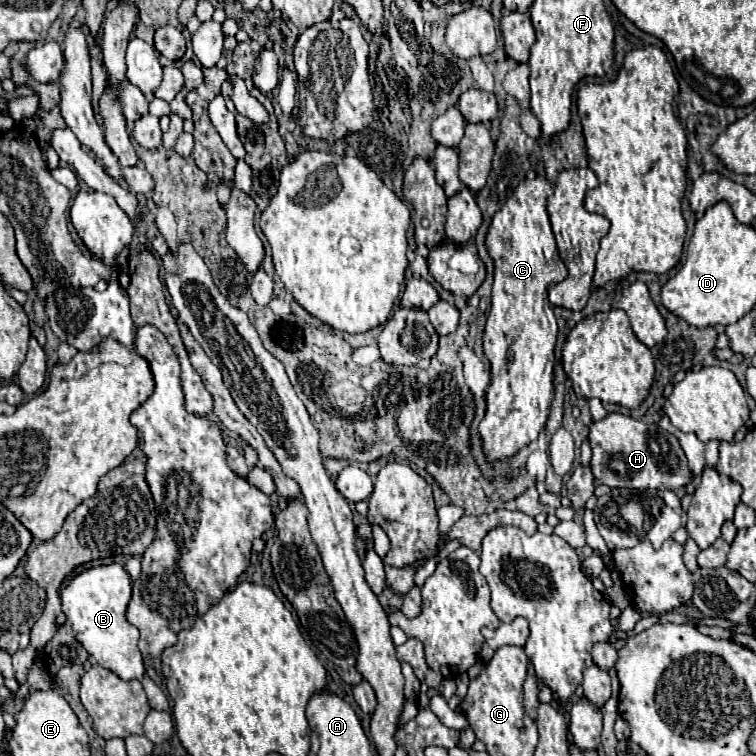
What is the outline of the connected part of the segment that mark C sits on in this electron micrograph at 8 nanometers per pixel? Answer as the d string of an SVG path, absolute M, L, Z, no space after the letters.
M546 175L524 179L494 213L486 235L486 249L494 261L492 305L484 329L484 353L490 361L492 383L486 395L486 415L480 435L488 461L512 457L544 429L554 395L552 367L558 325L548 301L548 289L568 277L552 235L546 197L550 191Z

